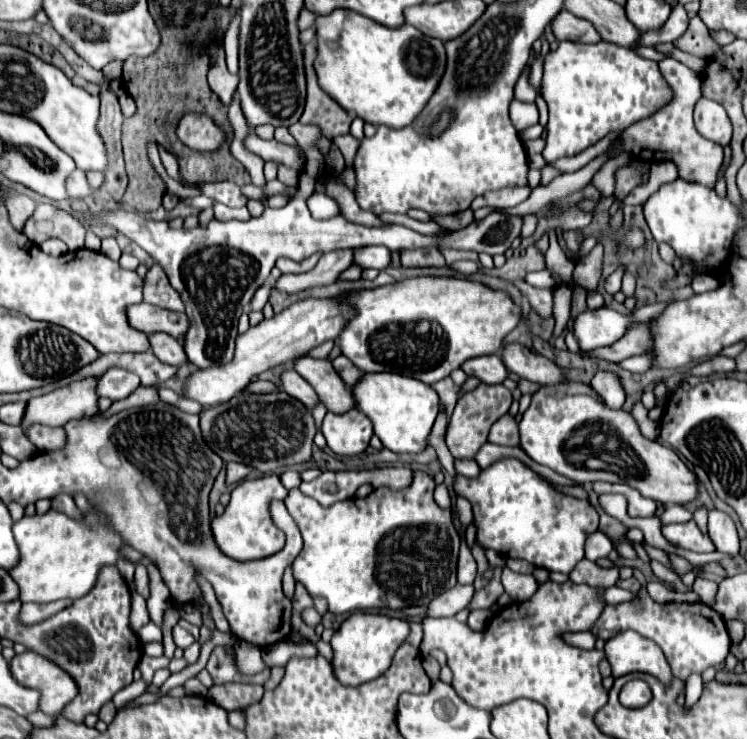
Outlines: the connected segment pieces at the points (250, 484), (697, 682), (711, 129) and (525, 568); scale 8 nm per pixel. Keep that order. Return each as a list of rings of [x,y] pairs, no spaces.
[[[265,474],[261,478],[243,480],[231,492],[231,500],[221,516],[215,516],[211,522],[213,536],[223,554],[235,560],[259,560],[271,554],[277,554],[285,546],[285,534],[273,524],[269,506],[273,500],[285,500],[289,490],[281,484],[277,474]]]
[[[696,673],[691,674],[686,683],[685,708],[690,708],[690,706],[693,706],[693,704],[699,700],[702,691],[702,677]]]
[[[701,98],[695,108],[695,128],[707,140],[727,146],[731,140],[731,122],[725,108],[713,100]]]
[[[508,558],[506,560],[506,566],[509,569],[513,570],[514,572],[522,573],[522,574],[526,574],[526,573],[532,574],[535,569],[535,566],[524,560],[512,559],[512,558]]]

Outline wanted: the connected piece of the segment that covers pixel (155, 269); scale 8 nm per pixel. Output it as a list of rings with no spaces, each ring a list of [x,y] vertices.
[[[153,264],[149,272],[145,274],[145,284],[143,284],[143,300],[149,304],[155,304],[159,308],[167,308],[173,312],[183,312],[183,302],[177,294],[177,290],[171,288],[167,274],[159,264]]]

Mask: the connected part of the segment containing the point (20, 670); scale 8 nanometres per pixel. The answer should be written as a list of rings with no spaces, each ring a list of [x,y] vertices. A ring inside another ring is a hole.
[[[35,652],[17,654],[9,662],[9,670],[25,688],[37,688],[41,692],[41,712],[59,714],[67,702],[77,696],[77,684],[57,664],[45,660]]]

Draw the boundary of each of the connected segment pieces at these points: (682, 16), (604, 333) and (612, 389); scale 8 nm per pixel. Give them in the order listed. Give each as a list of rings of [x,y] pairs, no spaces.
[[[671,12],[669,20],[667,20],[665,26],[661,28],[661,32],[641,34],[641,44],[655,46],[657,42],[673,42],[673,40],[677,40],[679,36],[683,36],[683,32],[687,30],[687,24],[689,24],[687,12]]]
[[[675,298],[643,306],[633,312],[633,316],[623,316],[607,306],[601,306],[597,310],[585,310],[575,318],[573,334],[581,350],[597,350],[603,346],[611,346],[625,334],[629,324],[651,320],[653,316],[657,316],[657,312],[661,312],[661,308],[667,308],[671,302],[675,302]]]
[[[599,370],[593,380],[591,386],[601,394],[601,398],[605,400],[605,404],[613,410],[623,408],[625,402],[625,388],[619,380],[619,376],[615,372],[607,372],[607,370]]]

